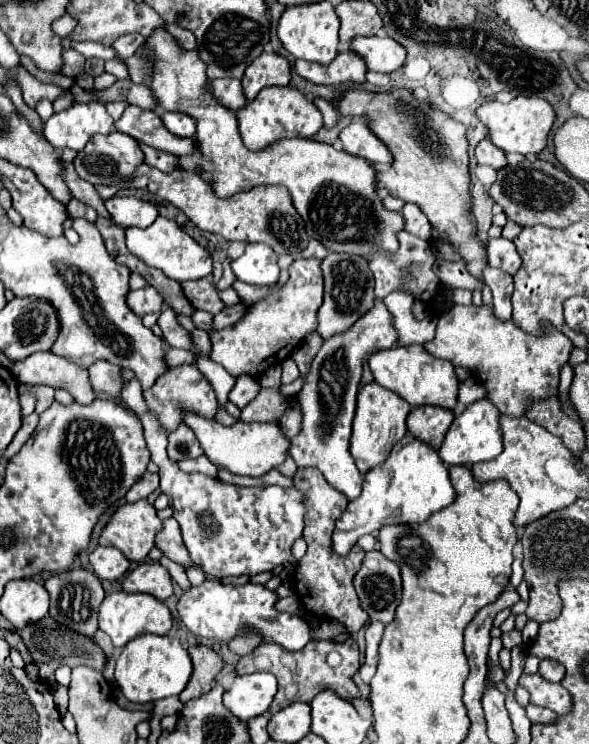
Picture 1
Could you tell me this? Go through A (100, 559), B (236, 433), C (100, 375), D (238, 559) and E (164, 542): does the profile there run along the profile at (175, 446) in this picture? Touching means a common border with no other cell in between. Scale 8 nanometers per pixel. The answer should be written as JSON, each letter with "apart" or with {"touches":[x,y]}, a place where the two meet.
{"A":"apart","B":{"touches":[195,436]},"C":"apart","D":{"touches":[166,450]},"E":"apart"}

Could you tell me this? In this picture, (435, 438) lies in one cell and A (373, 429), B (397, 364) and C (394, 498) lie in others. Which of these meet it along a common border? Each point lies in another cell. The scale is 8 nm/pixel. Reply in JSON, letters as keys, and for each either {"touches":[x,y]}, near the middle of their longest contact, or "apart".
{"A":{"touches":[406,419]},"B":{"touches":[432,405]},"C":{"touches":[422,440]}}

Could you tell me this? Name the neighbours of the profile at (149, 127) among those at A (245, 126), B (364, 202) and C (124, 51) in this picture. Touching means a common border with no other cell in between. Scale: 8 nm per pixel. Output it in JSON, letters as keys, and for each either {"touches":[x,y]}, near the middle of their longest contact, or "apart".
{"A":"apart","B":{"touches":[197,143]},"C":"apart"}

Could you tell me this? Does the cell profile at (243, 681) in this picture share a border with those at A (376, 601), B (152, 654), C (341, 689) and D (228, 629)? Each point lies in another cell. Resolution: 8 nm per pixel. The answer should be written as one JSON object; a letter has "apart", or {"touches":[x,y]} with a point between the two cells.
{"A":"apart","B":"apart","C":{"touches":[271,674]},"D":"apart"}

